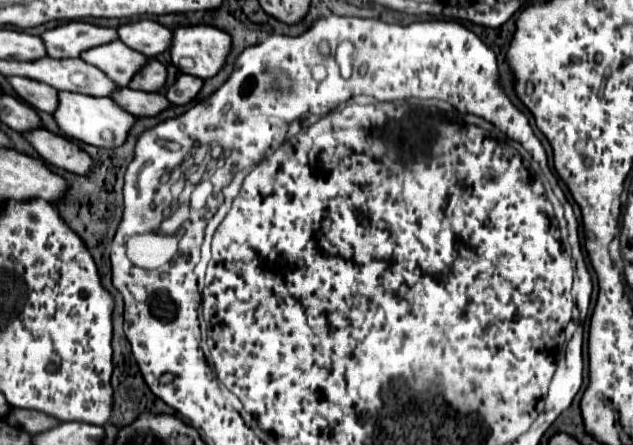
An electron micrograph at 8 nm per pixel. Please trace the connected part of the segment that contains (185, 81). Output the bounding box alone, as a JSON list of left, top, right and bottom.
[166,74,204,106]

